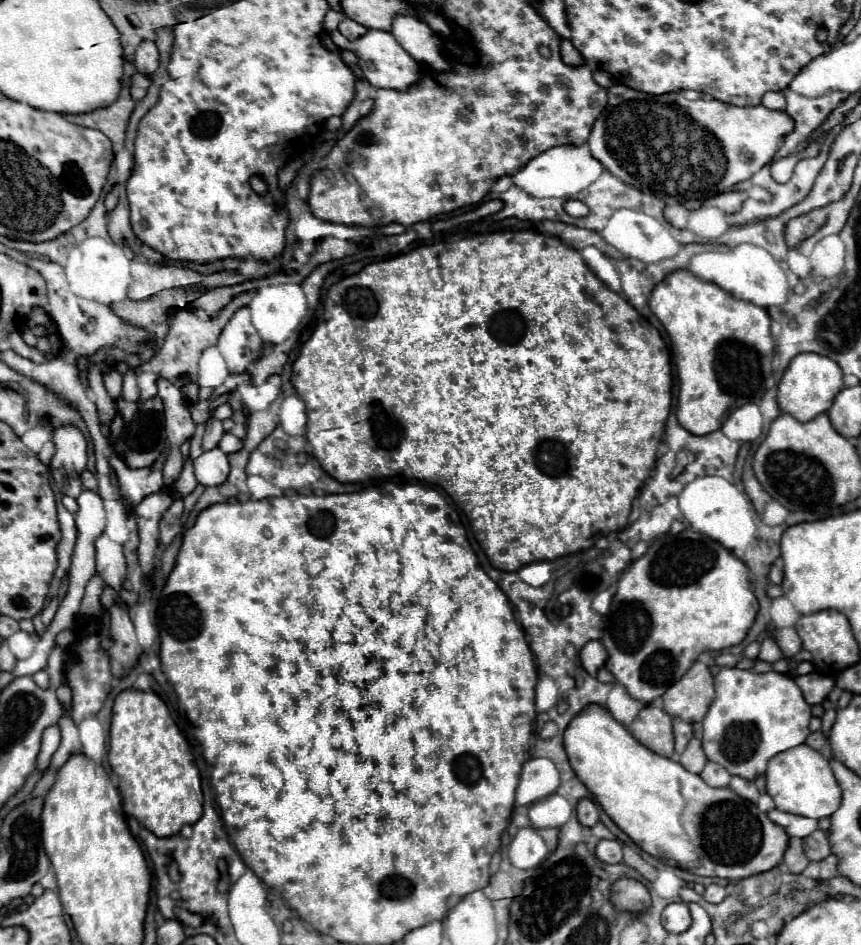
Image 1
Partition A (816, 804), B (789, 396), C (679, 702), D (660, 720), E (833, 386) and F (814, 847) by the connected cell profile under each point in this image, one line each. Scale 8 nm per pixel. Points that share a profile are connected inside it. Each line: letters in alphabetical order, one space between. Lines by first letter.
A
B E
C
D
F

